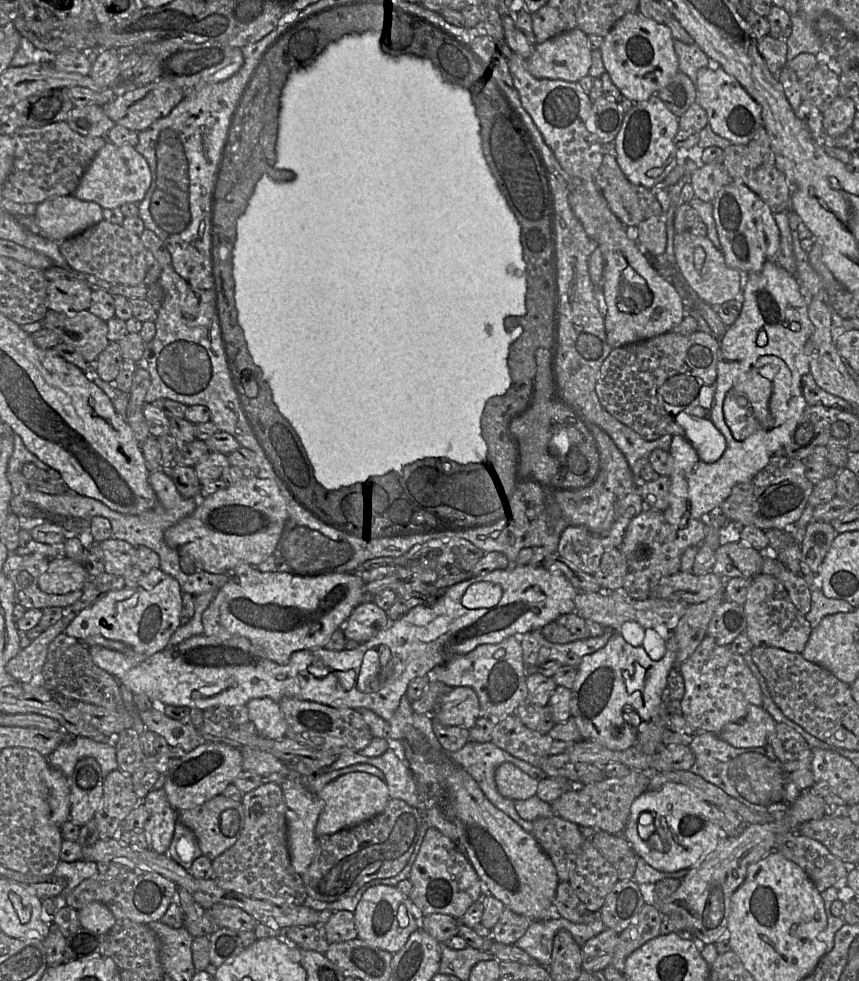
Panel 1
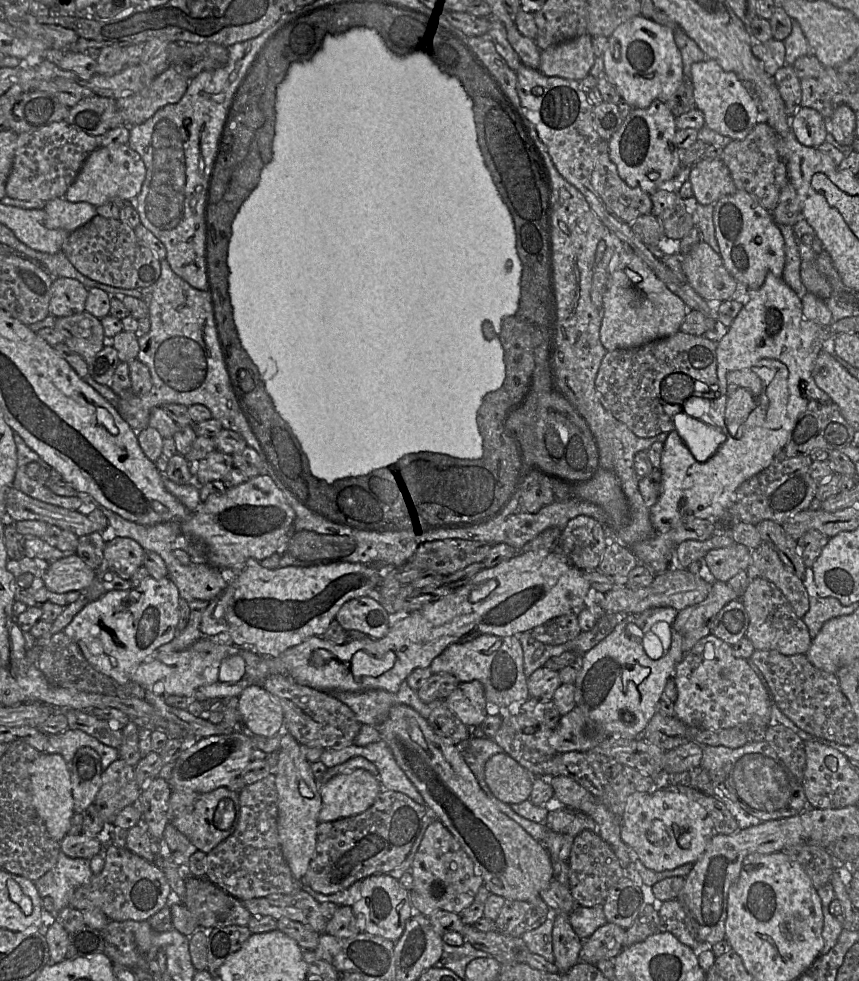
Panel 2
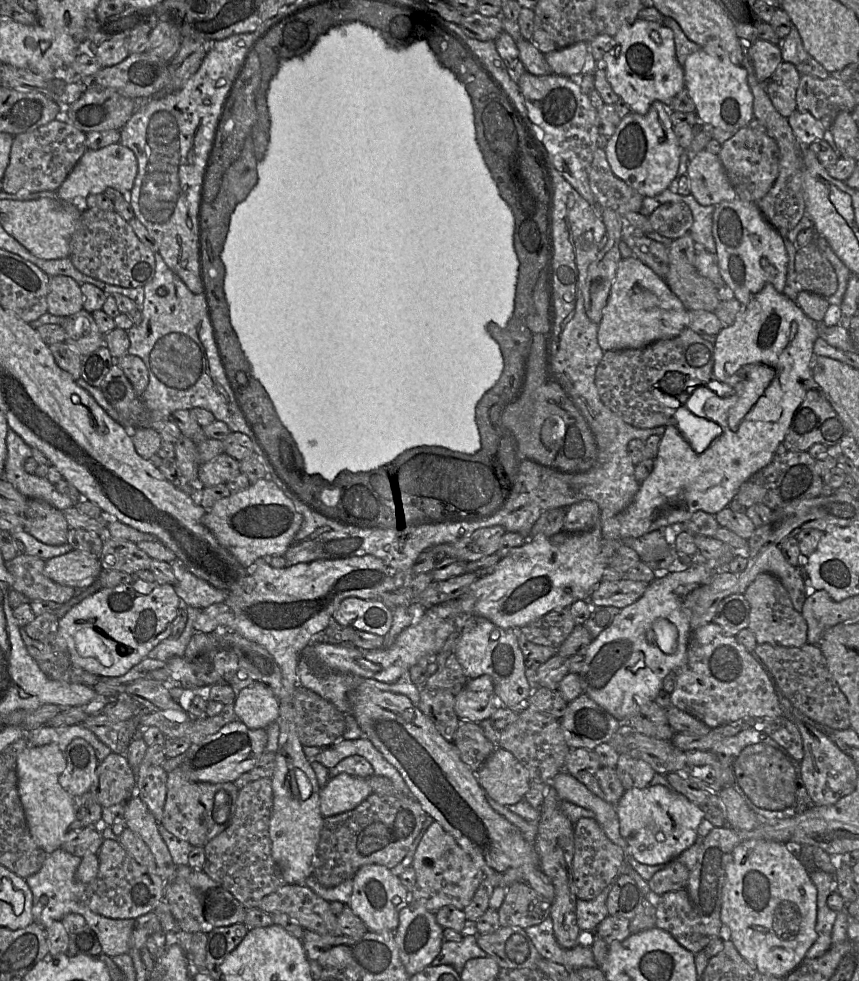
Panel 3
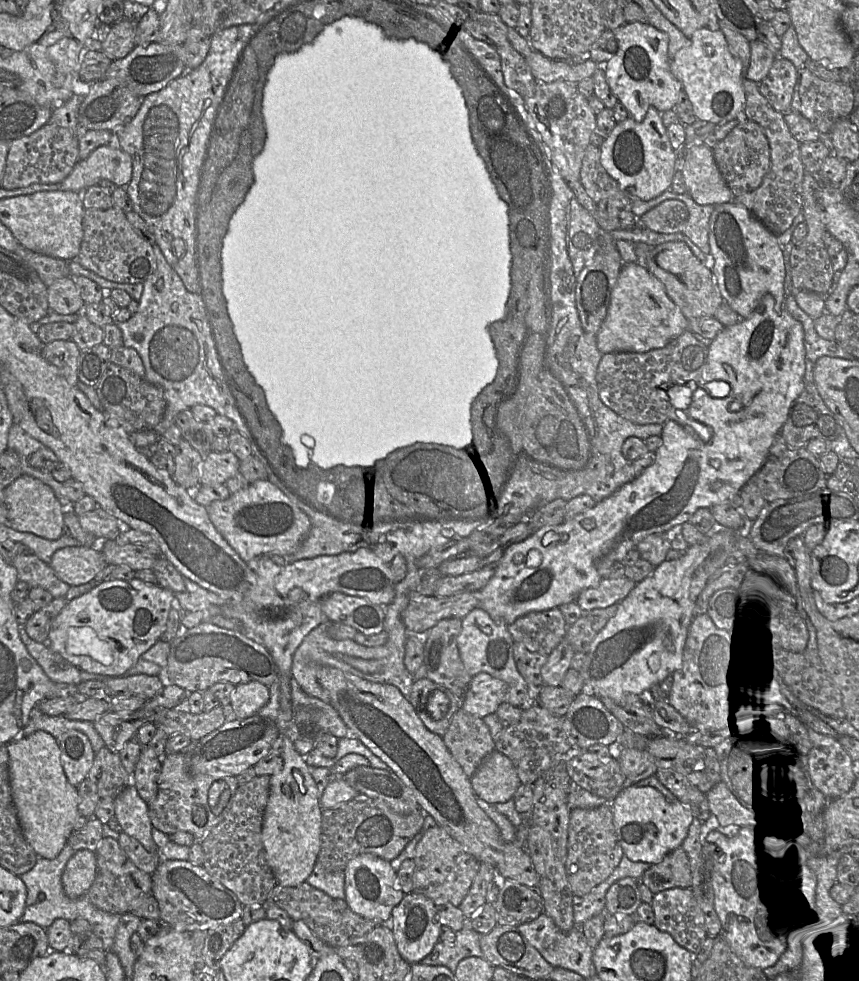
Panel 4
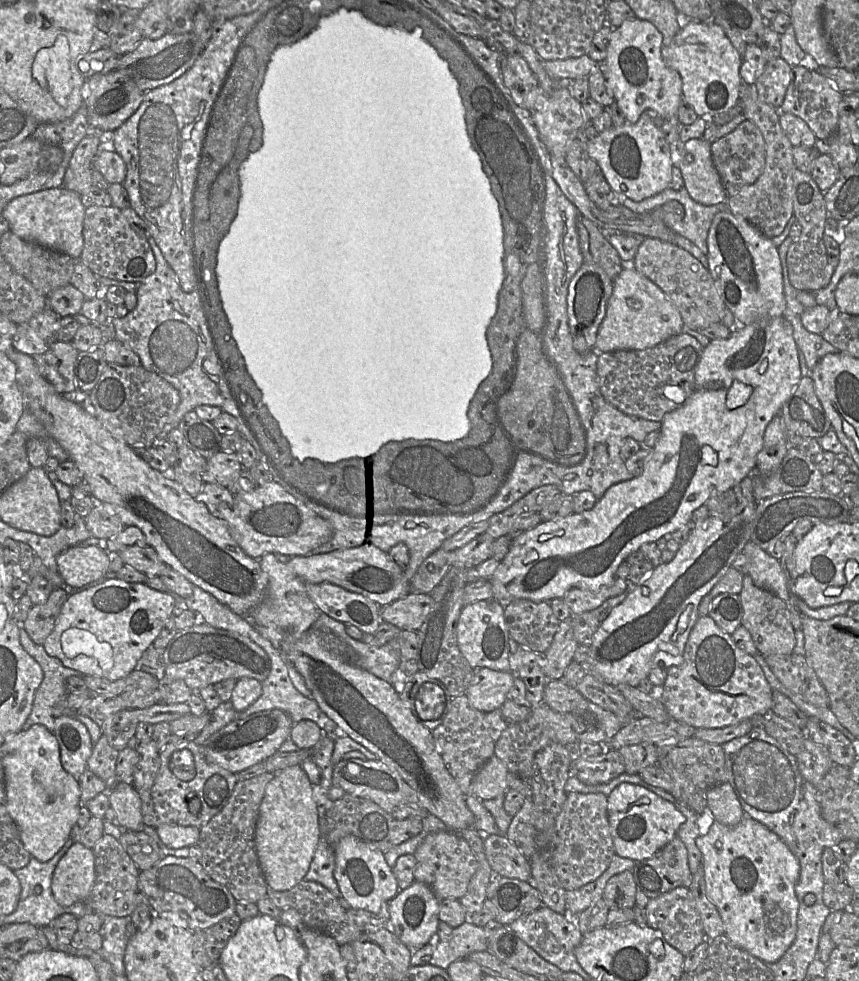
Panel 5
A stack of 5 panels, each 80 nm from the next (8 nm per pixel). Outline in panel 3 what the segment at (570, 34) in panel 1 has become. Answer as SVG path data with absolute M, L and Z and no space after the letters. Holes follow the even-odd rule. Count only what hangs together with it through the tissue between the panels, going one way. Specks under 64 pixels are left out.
M577 42L544 55L552 74L568 78L578 78L582 74L587 56L590 55L589 42Z

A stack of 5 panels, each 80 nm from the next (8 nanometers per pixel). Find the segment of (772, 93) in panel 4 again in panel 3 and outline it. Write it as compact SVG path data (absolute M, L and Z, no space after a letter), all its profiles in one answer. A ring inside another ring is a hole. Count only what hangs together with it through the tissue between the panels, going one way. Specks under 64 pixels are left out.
M782 61L764 85L773 106L786 119L796 110L799 79L796 66Z

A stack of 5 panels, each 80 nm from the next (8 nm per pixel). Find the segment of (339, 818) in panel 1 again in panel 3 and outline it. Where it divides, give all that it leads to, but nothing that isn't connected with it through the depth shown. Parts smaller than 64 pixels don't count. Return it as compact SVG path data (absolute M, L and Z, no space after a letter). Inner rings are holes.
M336 775L319 790L321 814L328 817L352 810L372 793L366 778Z

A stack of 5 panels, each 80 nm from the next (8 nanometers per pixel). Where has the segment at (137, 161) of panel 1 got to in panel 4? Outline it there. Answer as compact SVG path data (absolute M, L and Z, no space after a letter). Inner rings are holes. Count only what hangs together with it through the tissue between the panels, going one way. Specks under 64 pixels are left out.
M100 146L83 160L79 160L70 174L60 183L60 190L82 193L85 189L98 185L100 180L109 180L117 187L126 188L132 178L132 159L118 147Z

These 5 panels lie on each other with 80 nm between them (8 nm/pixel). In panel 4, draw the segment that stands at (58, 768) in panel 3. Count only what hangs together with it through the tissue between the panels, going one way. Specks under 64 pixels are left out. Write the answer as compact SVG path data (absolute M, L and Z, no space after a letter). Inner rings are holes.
M38 730L14 739L7 748L11 794L23 835L39 857L54 859L66 845L78 814L78 789L69 783L64 773L59 744L50 733Z

